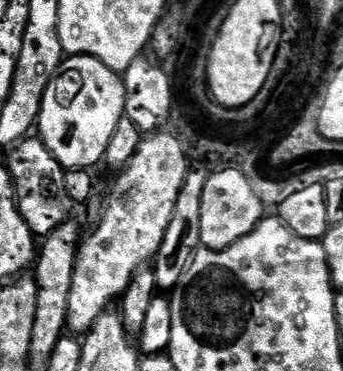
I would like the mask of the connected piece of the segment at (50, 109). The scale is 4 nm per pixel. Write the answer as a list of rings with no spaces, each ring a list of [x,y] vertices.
[[[66,56],[62,60],[61,69],[47,87],[47,95],[43,95],[41,117],[36,128],[40,140],[67,171],[92,170],[93,165],[100,166],[104,162],[107,143],[111,143],[111,135],[115,135],[115,127],[119,127],[125,115],[121,78],[122,74],[94,57]]]

